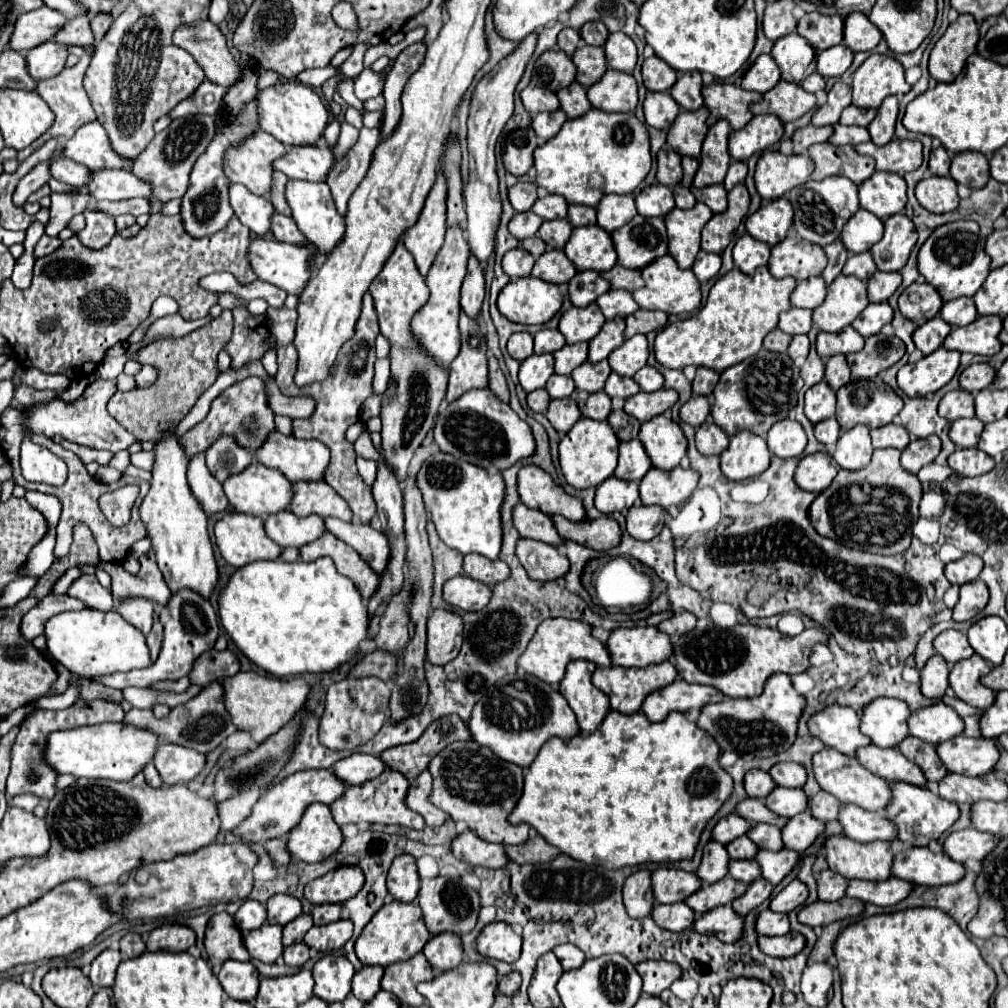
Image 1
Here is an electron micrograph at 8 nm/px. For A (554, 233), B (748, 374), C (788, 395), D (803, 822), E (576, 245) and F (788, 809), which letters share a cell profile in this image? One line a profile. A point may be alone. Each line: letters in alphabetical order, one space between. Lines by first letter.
A
B C
D
E
F

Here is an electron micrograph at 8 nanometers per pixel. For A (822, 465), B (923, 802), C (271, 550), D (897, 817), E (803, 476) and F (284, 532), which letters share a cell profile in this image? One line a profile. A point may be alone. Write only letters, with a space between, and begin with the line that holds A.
A E
B D
C
F

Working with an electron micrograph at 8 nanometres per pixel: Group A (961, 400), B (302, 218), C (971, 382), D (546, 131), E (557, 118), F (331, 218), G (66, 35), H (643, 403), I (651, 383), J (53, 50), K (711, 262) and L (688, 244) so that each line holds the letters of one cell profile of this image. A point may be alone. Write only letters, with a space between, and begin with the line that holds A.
A
B F
C
D E
G
H
I
J
K
L

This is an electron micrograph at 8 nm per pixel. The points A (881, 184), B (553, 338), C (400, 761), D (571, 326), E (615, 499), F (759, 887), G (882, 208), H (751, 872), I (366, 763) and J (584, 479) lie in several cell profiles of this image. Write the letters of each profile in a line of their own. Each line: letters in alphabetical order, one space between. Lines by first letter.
A G
B
C
D
E
F
H
I
J

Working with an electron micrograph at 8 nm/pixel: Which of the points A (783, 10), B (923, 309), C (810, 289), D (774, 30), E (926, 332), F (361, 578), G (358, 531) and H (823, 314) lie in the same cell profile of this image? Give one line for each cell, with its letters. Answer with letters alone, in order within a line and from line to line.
A D
B
C
E
F
G
H

